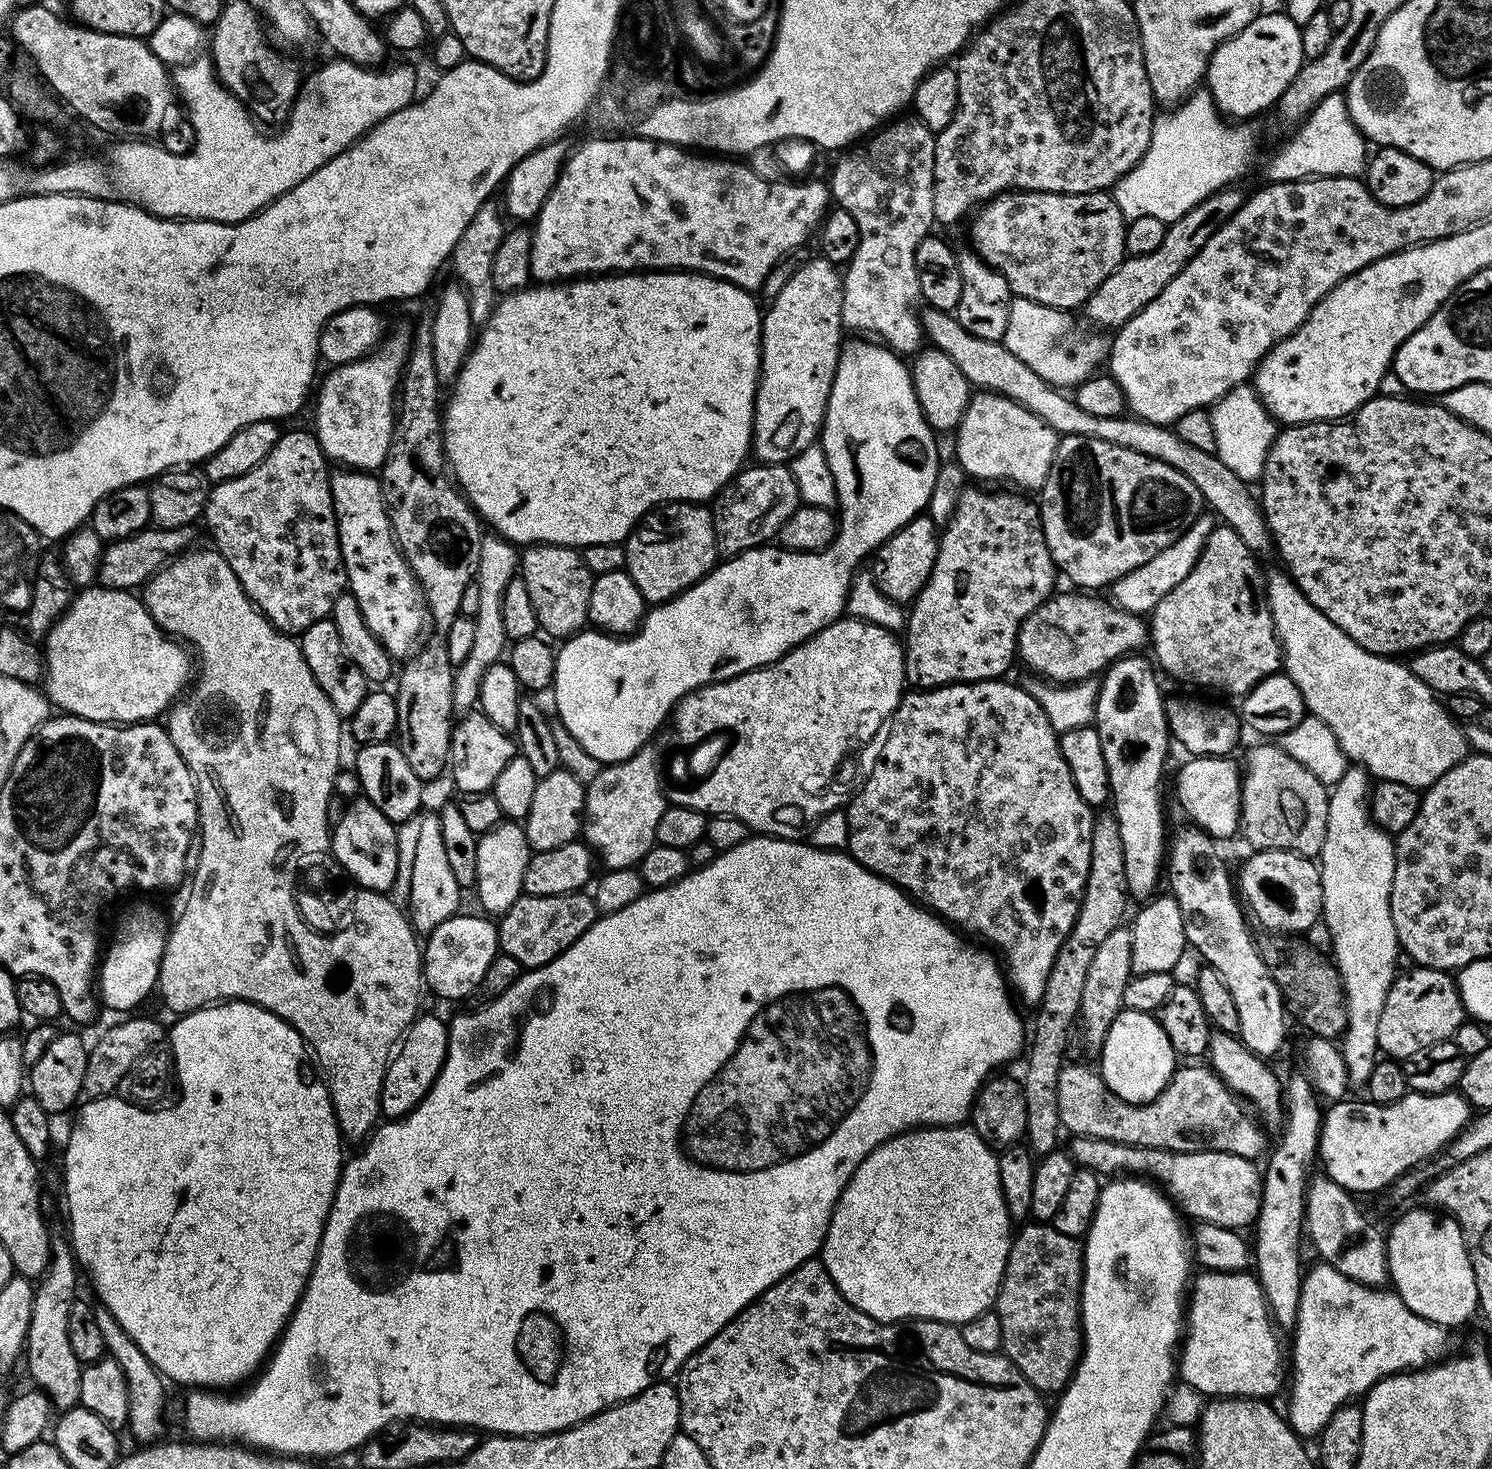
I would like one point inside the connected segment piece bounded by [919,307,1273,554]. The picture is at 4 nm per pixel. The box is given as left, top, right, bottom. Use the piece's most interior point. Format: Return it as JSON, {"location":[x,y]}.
{"location":[988,366]}

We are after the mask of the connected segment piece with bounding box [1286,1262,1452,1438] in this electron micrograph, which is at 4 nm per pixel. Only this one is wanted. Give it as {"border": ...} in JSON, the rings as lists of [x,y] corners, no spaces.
{"border":[[[1316,1262],[1304,1274],[1304,1285],[1300,1287],[1300,1309],[1296,1315],[1294,1346],[1290,1352],[1290,1384],[1292,1397],[1288,1400],[1286,1419],[1296,1435],[1301,1438],[1319,1437],[1320,1432],[1330,1422],[1334,1410],[1343,1404],[1363,1397],[1387,1376],[1418,1368],[1427,1368],[1449,1355],[1452,1340],[1449,1329],[1443,1324],[1424,1320],[1395,1291],[1383,1287],[1371,1288],[1369,1284],[1358,1282],[1337,1268],[1323,1262]]]}

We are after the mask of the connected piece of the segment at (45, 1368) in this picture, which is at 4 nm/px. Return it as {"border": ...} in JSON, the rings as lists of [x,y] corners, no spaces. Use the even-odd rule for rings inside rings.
{"border":[[[58,1234],[52,1236],[52,1260],[44,1275],[35,1285],[36,1293],[30,1310],[28,1337],[24,1340],[23,1355],[28,1356],[28,1372],[37,1389],[48,1396],[53,1409],[67,1410],[80,1403],[80,1377],[82,1365],[74,1358],[74,1349],[70,1347],[70,1306],[78,1298],[76,1292],[76,1272],[78,1265],[69,1241]]]}

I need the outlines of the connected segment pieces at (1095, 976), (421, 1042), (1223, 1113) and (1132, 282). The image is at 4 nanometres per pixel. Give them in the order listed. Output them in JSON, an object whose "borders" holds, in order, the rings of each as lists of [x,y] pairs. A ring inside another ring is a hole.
{"borders":[[[[1131,927],[1115,928],[1110,934],[1106,934],[1102,946],[1098,946],[1094,959],[1090,961],[1090,971],[1086,973],[1086,983],[1082,985],[1078,1032],[1080,1028],[1081,1034],[1084,1035],[1084,1044],[1092,1054],[1098,1054],[1102,1050],[1114,1018],[1118,1018],[1124,1008],[1124,991],[1134,975],[1130,958],[1131,941]]],[[[417,1015],[412,1021],[388,1062],[380,1091],[380,1111],[385,1117],[399,1118],[414,1111],[434,1086],[448,1057],[448,1024],[436,1016],[424,1015]]],[[[1068,1062],[1058,1074],[1056,1094],[1060,1123],[1067,1131],[1069,1128],[1072,1136],[1102,1138],[1106,1142],[1122,1142],[1128,1146],[1143,1148],[1161,1148],[1167,1152],[1218,1150],[1226,1154],[1238,1154],[1251,1161],[1255,1161],[1256,1155],[1264,1148],[1265,1129],[1258,1123],[1257,1117],[1245,1107],[1235,1092],[1228,1089],[1224,1079],[1208,1066],[1204,1068],[1177,1067],[1167,1086],[1149,1104],[1131,1104],[1118,1098],[1118,1094],[1114,1094],[1114,1090],[1106,1086],[1104,1077],[1099,1071],[1092,1069],[1091,1072],[1084,1064]]],[[[1229,186],[1222,192],[1207,196],[1198,206],[1186,210],[1182,218],[1171,221],[1166,230],[1166,238],[1162,238],[1162,246],[1150,254],[1124,259],[1118,270],[1114,270],[1114,274],[1110,274],[1110,278],[1106,278],[1106,282],[1094,290],[1088,303],[1083,305],[1082,312],[1098,327],[1112,328],[1111,330],[1118,330],[1126,321],[1134,318],[1134,314],[1154,302],[1154,298],[1158,298],[1158,294],[1170,286],[1170,278],[1177,276],[1188,265],[1190,258],[1194,258],[1194,254],[1198,254],[1198,250],[1210,242],[1210,234],[1214,234],[1217,228],[1221,228],[1243,206],[1246,196],[1238,189],[1239,187]]]]}

